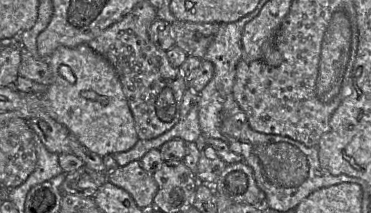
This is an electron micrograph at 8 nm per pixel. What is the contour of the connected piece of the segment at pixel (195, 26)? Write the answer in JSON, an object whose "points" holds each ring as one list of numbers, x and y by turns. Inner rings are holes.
{"points":[[176,21,171,24,175,46,181,48,187,57,203,60,209,45,217,34,218,23,193,23]]}

